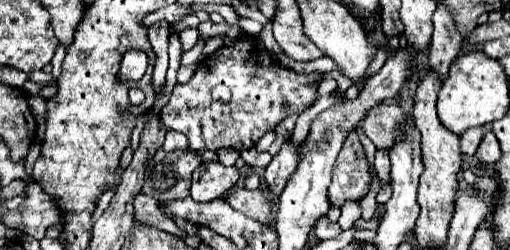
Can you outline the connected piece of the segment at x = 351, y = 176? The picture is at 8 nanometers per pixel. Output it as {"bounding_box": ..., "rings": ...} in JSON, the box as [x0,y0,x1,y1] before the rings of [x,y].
{"bounding_box":[329,130,371,206],"rings":[[[353,130],[333,168],[333,182],[329,186],[331,206],[343,206],[345,202],[359,202],[371,190],[371,168],[365,158],[365,150],[361,146],[359,134]]]}

